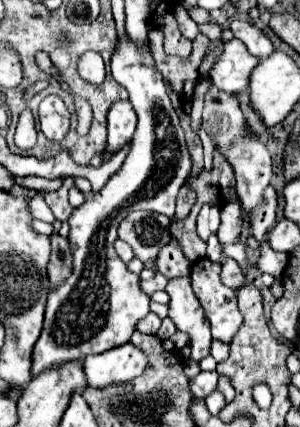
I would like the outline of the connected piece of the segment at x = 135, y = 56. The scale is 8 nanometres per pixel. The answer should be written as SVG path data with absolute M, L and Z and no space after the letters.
M133 38L119 40L111 56L113 78L129 92L129 102L137 112L139 124L129 156L101 192L95 192L69 218L69 248L73 252L73 272L47 300L43 332L33 348L31 376L47 368L83 360L109 348L129 342L135 326L149 314L149 296L139 288L139 276L129 272L115 254L113 242L125 212L149 210L165 216L175 214L175 198L193 168L179 118L169 102L161 72L153 64L149 44L139 46Z

